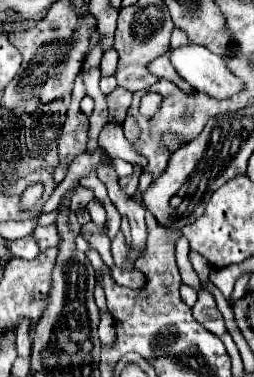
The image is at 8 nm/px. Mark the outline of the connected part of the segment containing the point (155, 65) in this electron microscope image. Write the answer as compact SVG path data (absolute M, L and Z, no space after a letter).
M159 56L155 58L155 60L151 60L148 64L148 70L151 74L159 77L159 78L169 78L169 80L173 80L173 82L177 82L183 90L187 90L187 94L193 94L196 90L189 86L177 72L175 72L175 68L171 66L171 62L169 62L169 58L167 56Z

